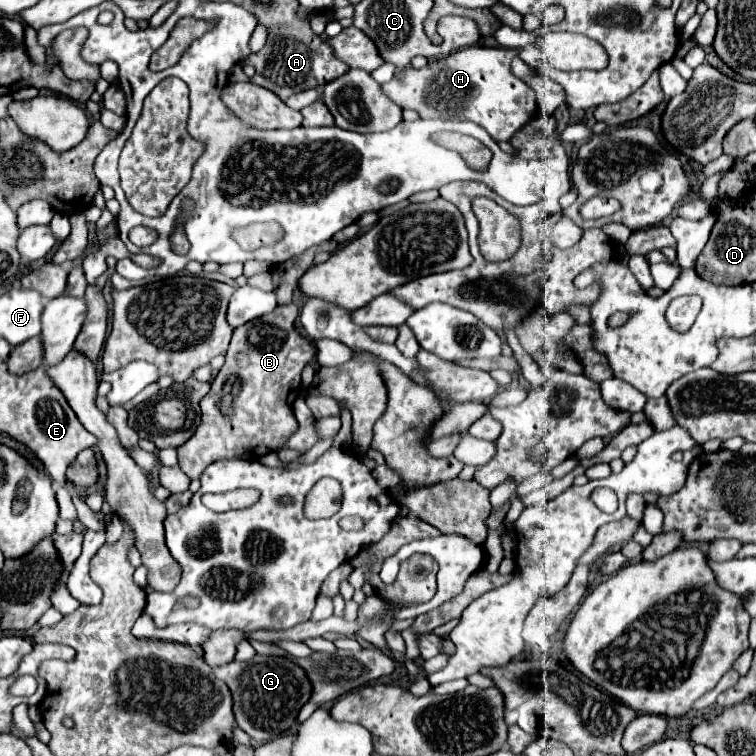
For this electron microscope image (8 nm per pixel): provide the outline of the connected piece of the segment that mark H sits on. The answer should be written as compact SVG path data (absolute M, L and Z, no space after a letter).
M461 48L447 58L429 62L421 70L403 68L391 82L383 84L383 92L401 108L415 110L421 118L469 120L483 126L495 142L511 140L537 112L533 88L511 74L511 60L515 56L517 50L511 48Z

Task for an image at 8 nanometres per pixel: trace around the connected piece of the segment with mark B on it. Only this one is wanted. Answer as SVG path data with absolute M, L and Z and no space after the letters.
M295 304L277 306L271 314L255 318L233 332L225 364L211 382L209 394L201 402L201 424L195 434L177 448L179 466L191 480L199 478L209 464L223 458L257 460L269 452L279 452L287 444L287 438L299 428L293 416L293 400L299 396L301 370L315 358L315 348L295 330L293 322L297 314L299 310Z

